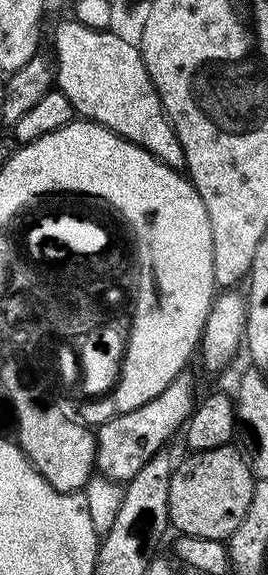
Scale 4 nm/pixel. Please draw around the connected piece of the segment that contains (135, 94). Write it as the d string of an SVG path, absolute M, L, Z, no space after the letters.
M73 17L56 25L53 31L53 59L58 90L71 101L74 112L84 120L111 129L151 152L168 167L182 170L186 155L147 73L140 48L113 32L111 29L89 28Z

